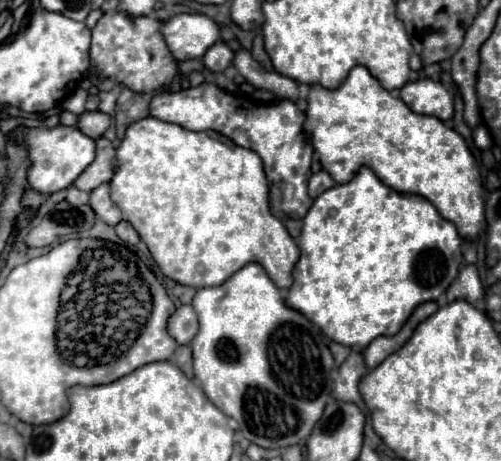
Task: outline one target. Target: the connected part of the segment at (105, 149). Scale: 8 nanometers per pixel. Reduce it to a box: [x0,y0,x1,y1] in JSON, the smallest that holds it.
[73,137,117,191]

